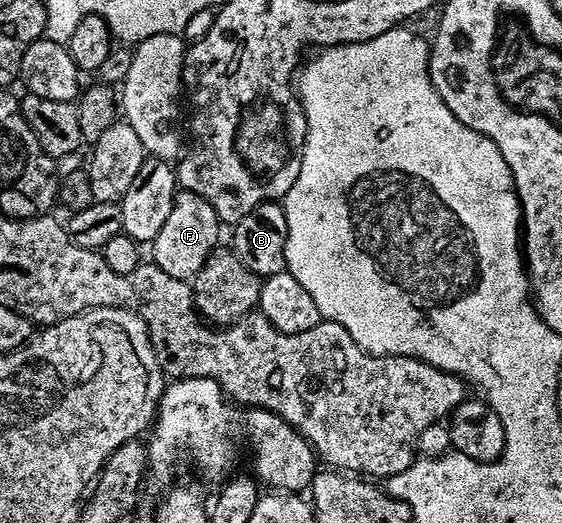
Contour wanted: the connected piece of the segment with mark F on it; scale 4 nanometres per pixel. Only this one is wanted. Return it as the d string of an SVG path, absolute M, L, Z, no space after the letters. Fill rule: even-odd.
M179 191L175 194L175 202L169 211L169 219L165 219L165 227L155 236L150 246L153 256L153 263L165 275L173 275L184 279L194 278L195 274L201 271L210 253L220 244L219 229L221 222L217 211L201 199L201 195Z

